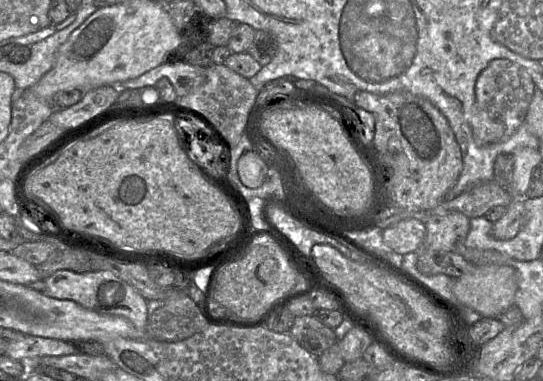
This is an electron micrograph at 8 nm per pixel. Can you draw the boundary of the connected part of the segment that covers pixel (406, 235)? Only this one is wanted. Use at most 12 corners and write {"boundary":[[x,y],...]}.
{"boundary":[[420,215],[383,229],[383,241],[401,255],[419,251],[426,235]]}

